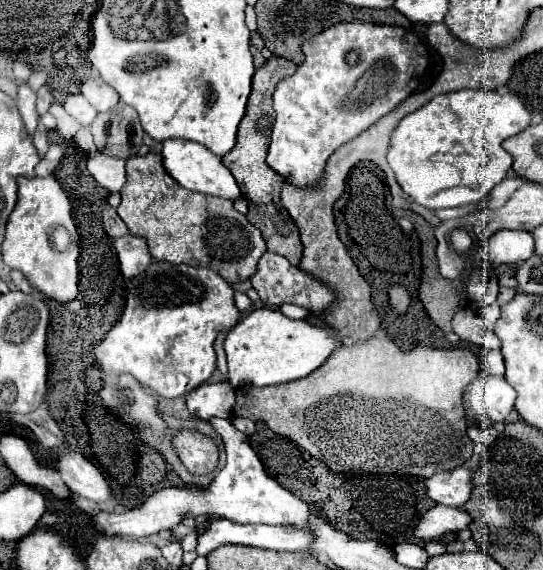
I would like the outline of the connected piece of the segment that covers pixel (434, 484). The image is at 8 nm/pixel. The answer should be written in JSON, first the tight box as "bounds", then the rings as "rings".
{"bounds":[426,464,474,508],"rings":[[[465,464],[454,468],[436,472],[432,478],[426,480],[426,494],[436,504],[460,508],[470,500],[473,490],[474,471]]]}

